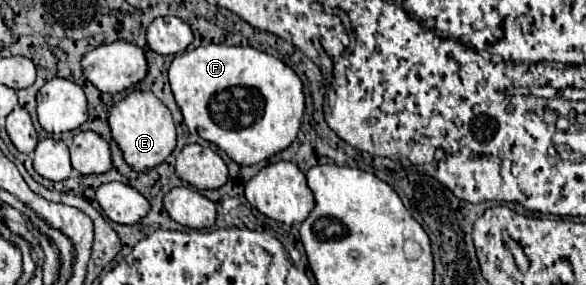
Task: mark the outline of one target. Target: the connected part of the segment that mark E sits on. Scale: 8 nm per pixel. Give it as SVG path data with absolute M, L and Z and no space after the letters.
M135 90L125 100L115 102L109 110L109 126L113 140L123 150L125 162L137 172L161 164L175 148L175 122L171 112L151 92Z

